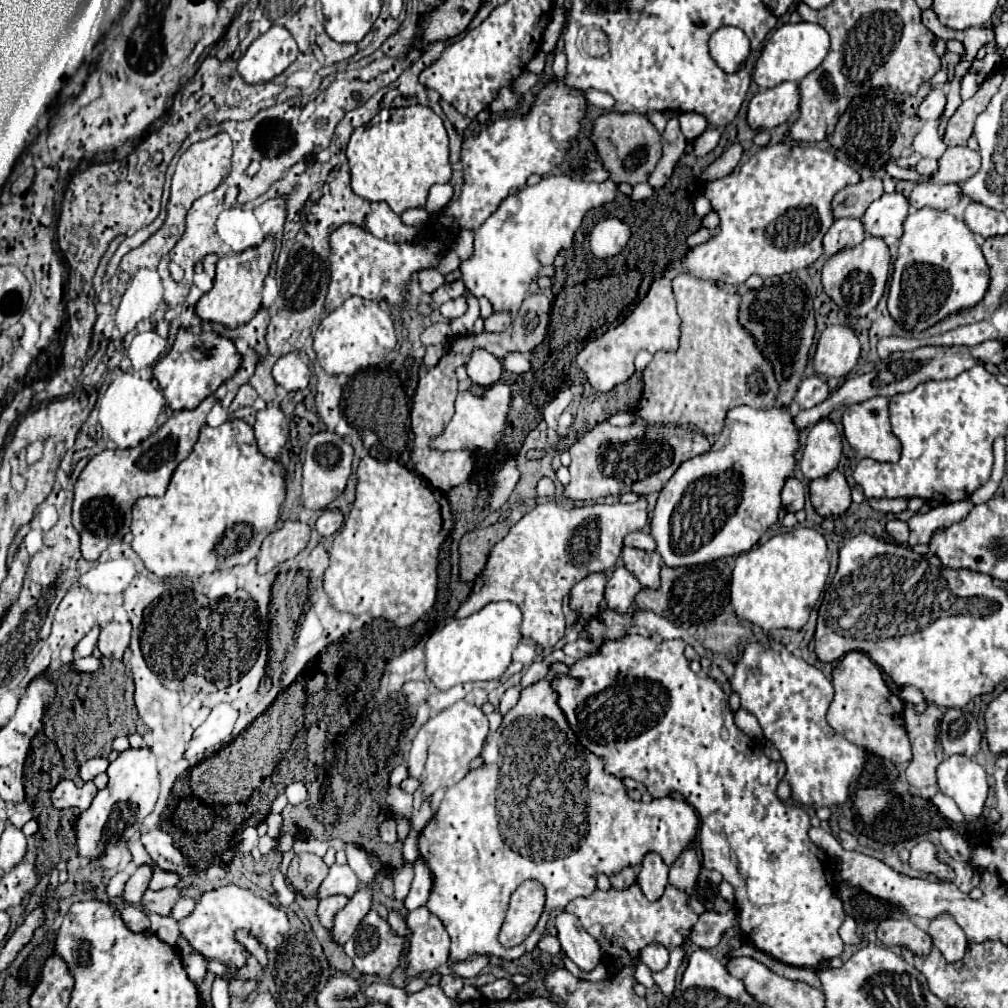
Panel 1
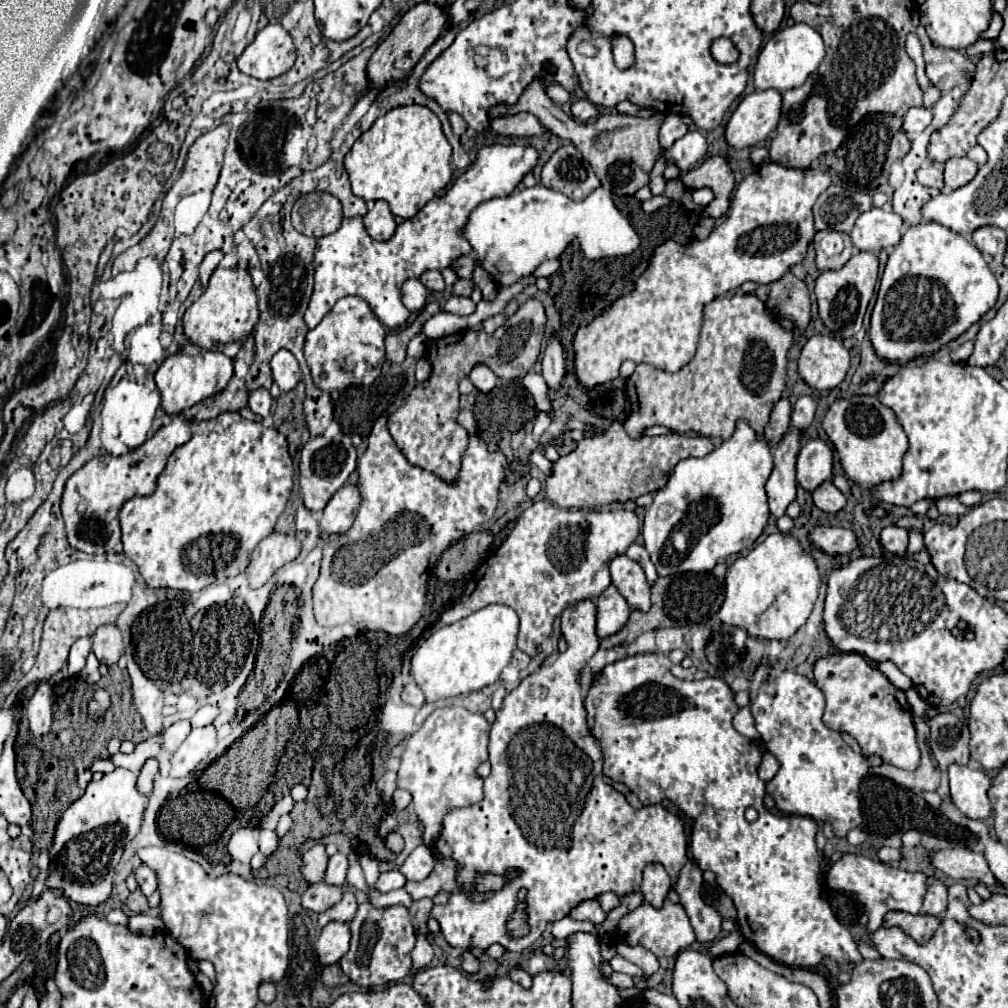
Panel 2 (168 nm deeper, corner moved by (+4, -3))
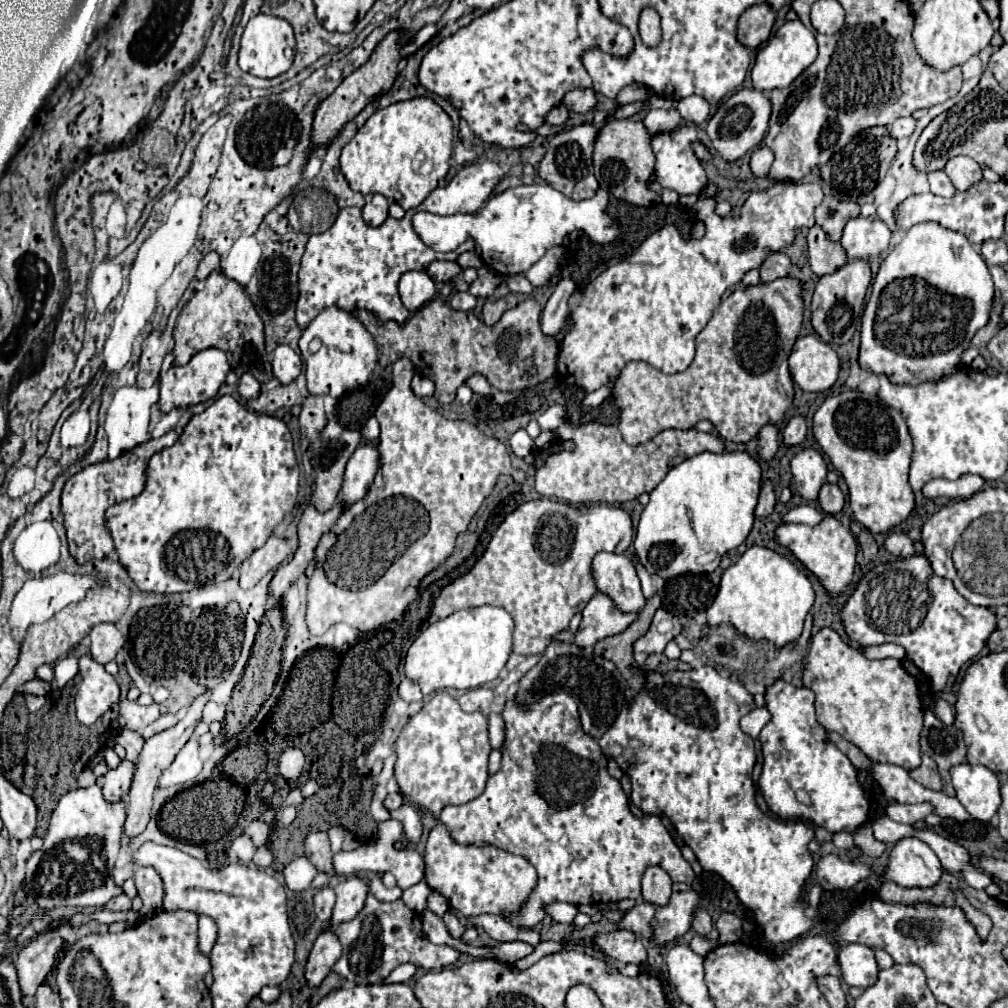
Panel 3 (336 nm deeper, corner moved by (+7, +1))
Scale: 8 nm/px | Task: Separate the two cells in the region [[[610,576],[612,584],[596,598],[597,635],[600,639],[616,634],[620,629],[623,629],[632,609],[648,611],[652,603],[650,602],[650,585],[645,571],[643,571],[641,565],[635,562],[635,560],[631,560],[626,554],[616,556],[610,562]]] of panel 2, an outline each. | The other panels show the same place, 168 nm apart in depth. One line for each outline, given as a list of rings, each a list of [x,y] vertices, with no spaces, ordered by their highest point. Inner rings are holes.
[[[626,554],[616,556],[610,562],[610,576],[631,609],[650,609],[650,585],[645,571],[635,560],[631,560]]]
[[[610,584],[596,598],[597,603],[597,635],[600,639],[611,636],[623,629],[632,609],[617,586]]]

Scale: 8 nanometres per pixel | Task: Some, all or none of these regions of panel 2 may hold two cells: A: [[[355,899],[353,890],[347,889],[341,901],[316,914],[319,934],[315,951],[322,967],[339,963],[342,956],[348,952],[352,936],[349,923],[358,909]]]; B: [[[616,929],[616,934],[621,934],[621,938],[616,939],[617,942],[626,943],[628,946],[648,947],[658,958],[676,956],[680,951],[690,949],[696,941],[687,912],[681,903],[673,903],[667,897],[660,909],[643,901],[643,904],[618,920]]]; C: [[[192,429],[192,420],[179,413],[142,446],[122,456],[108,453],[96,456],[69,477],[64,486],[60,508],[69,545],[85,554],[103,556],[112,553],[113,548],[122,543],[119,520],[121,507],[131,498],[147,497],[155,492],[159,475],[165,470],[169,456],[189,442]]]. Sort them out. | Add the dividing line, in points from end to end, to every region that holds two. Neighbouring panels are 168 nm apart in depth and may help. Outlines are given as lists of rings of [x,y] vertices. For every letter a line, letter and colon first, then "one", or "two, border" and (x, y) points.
A: two, border (348, 923), (346, 921), (332, 920), (319, 930)
B: one
C: one

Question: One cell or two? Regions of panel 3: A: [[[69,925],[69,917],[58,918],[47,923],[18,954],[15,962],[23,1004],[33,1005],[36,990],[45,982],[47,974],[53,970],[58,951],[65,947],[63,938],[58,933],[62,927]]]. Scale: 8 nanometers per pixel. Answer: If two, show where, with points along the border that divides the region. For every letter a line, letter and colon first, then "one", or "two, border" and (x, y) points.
A: one

